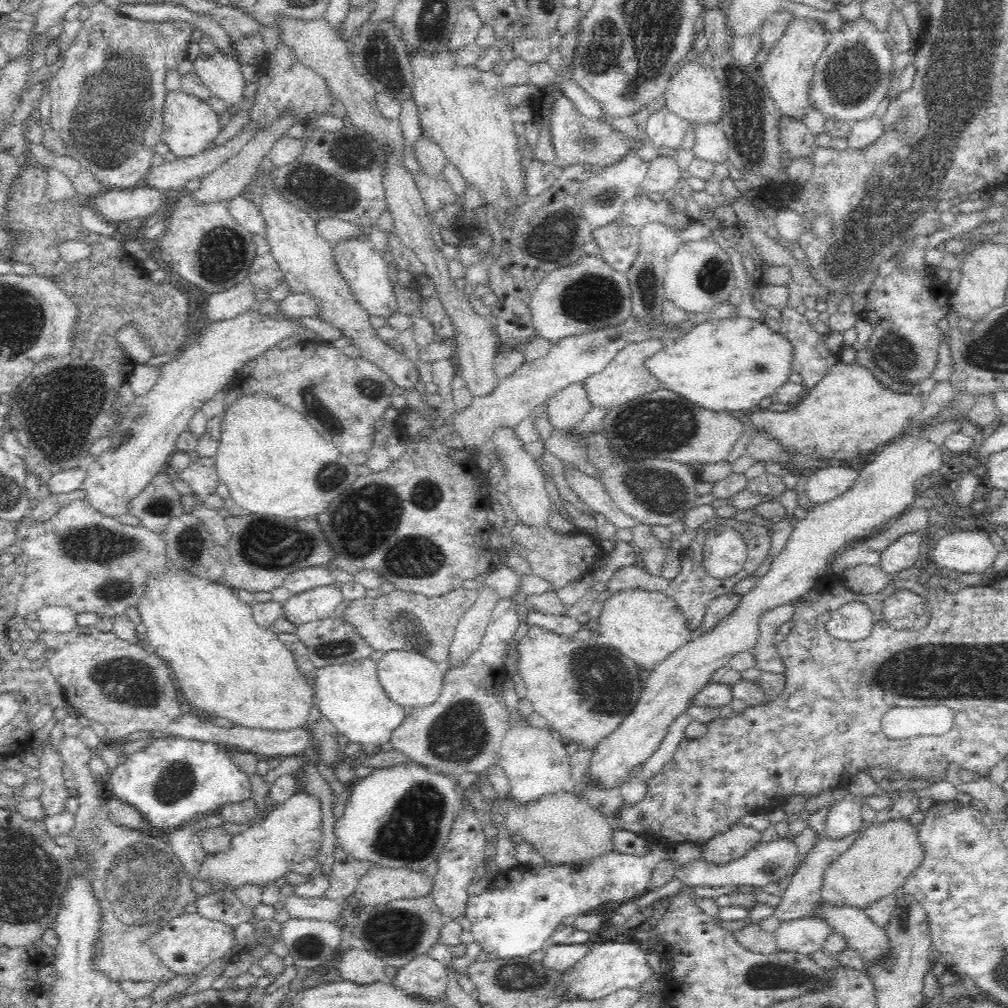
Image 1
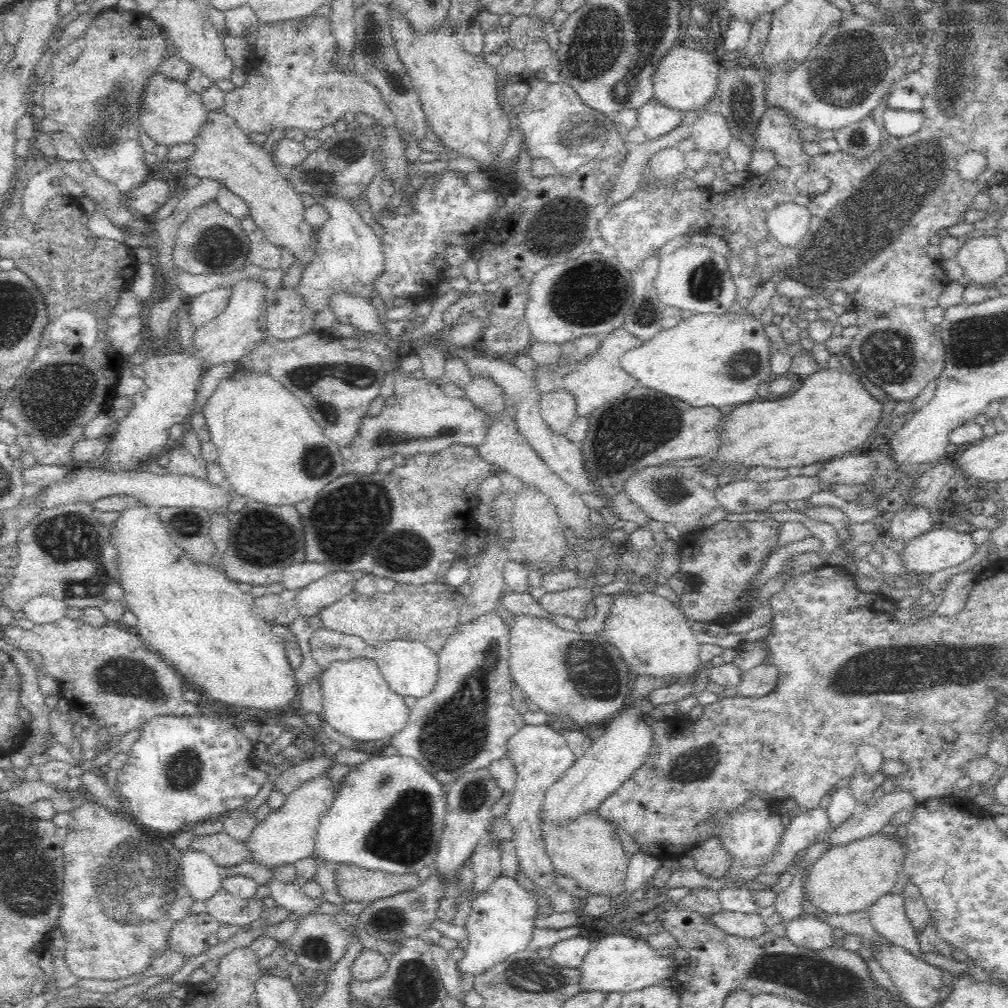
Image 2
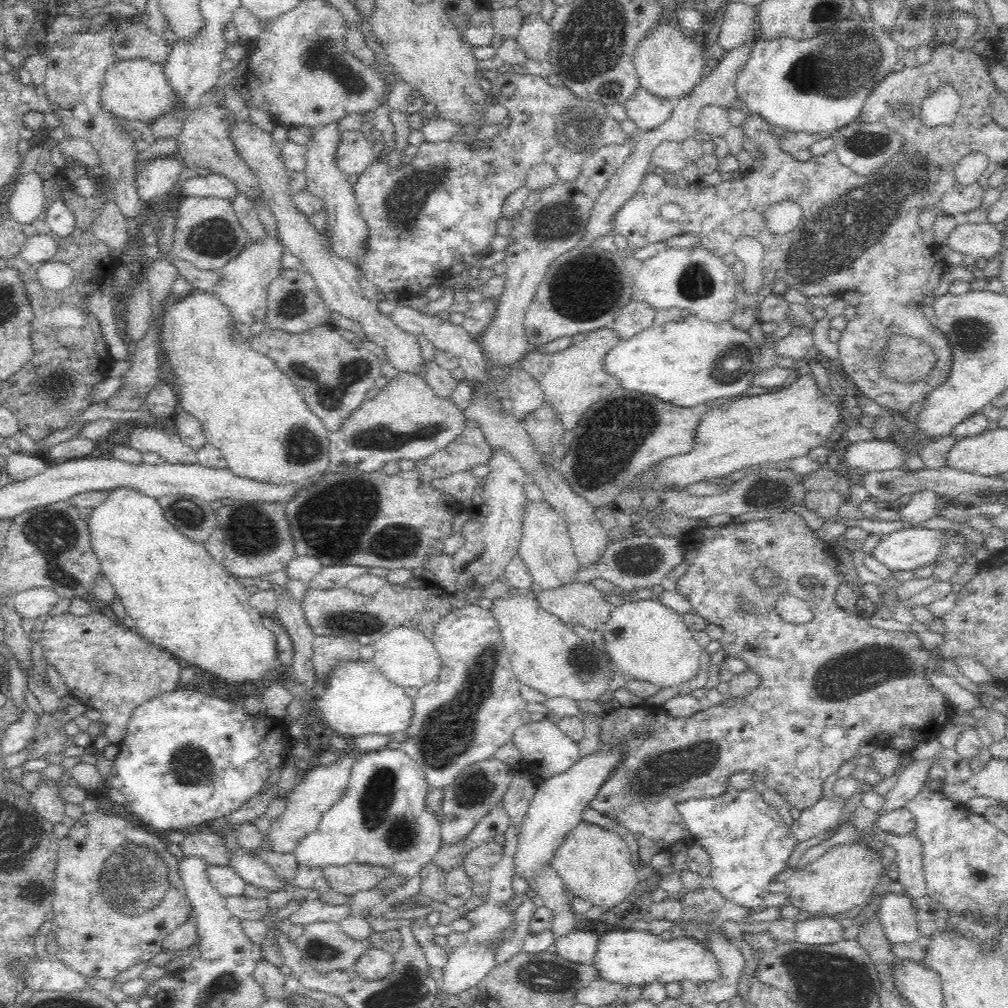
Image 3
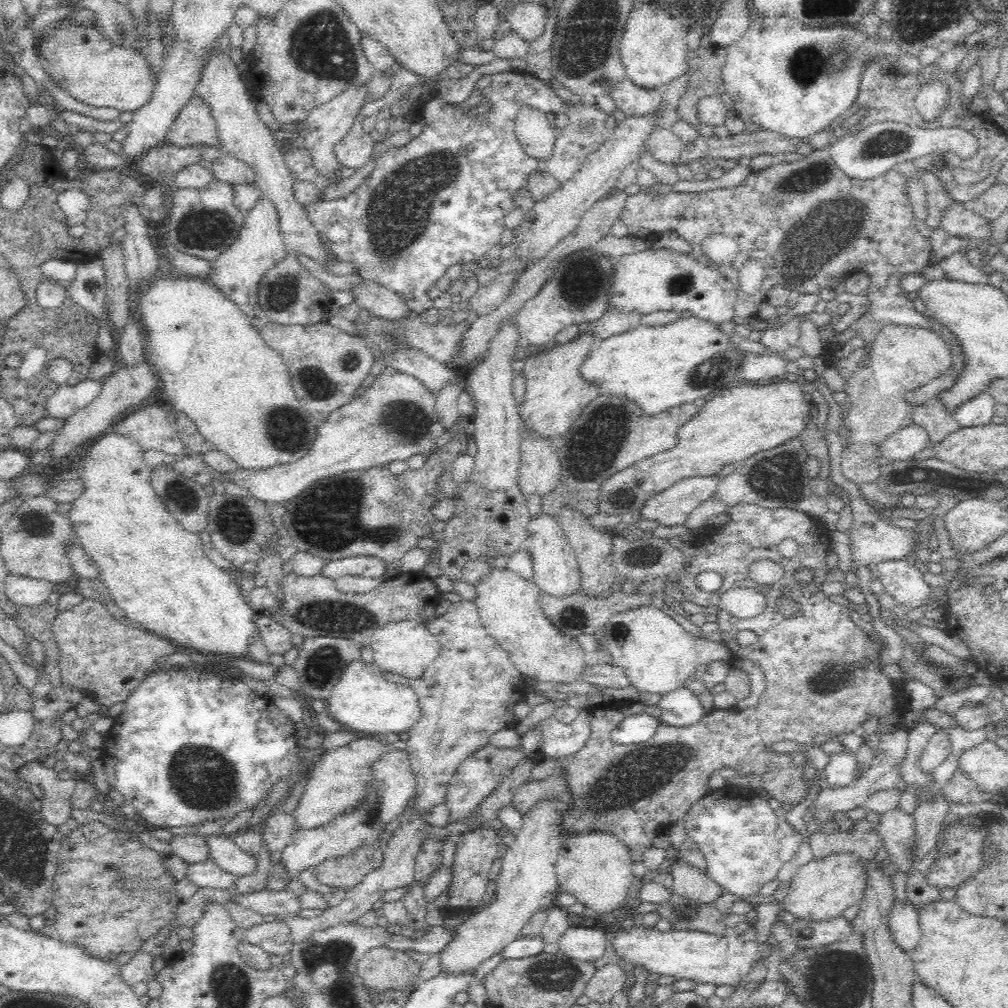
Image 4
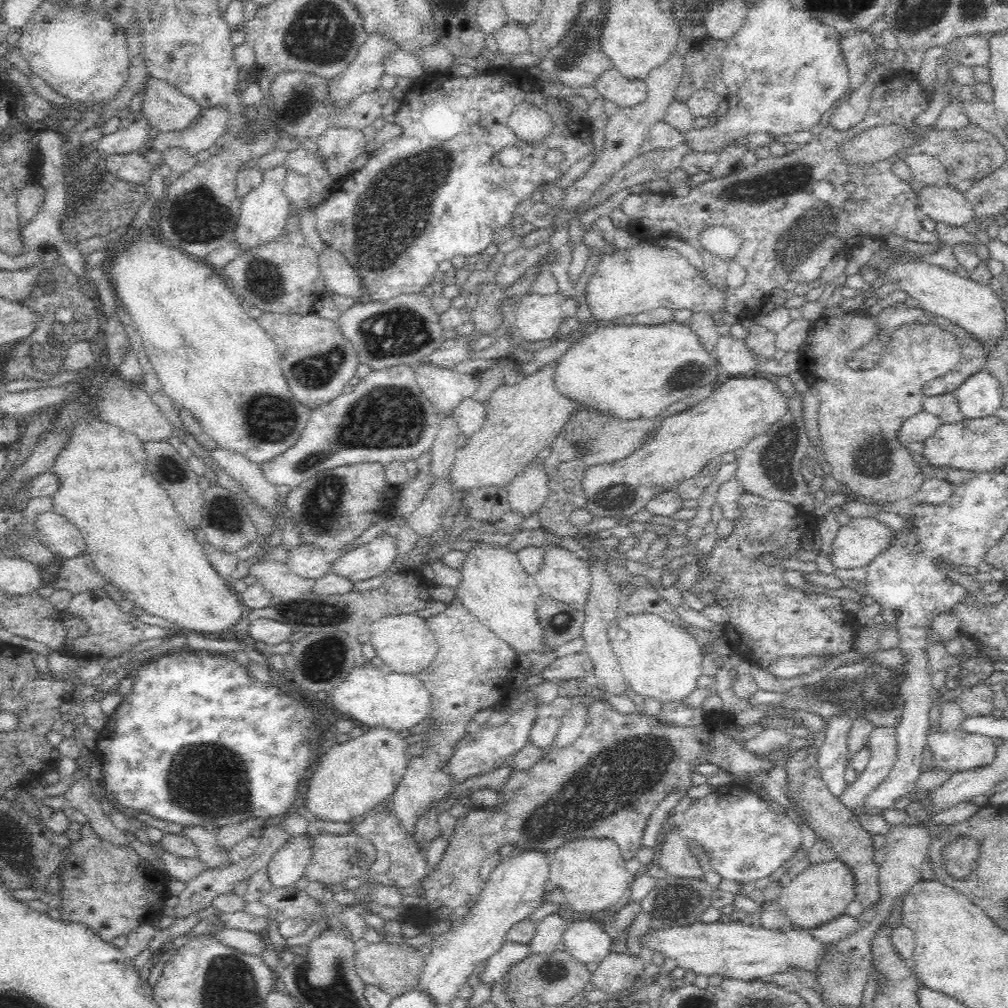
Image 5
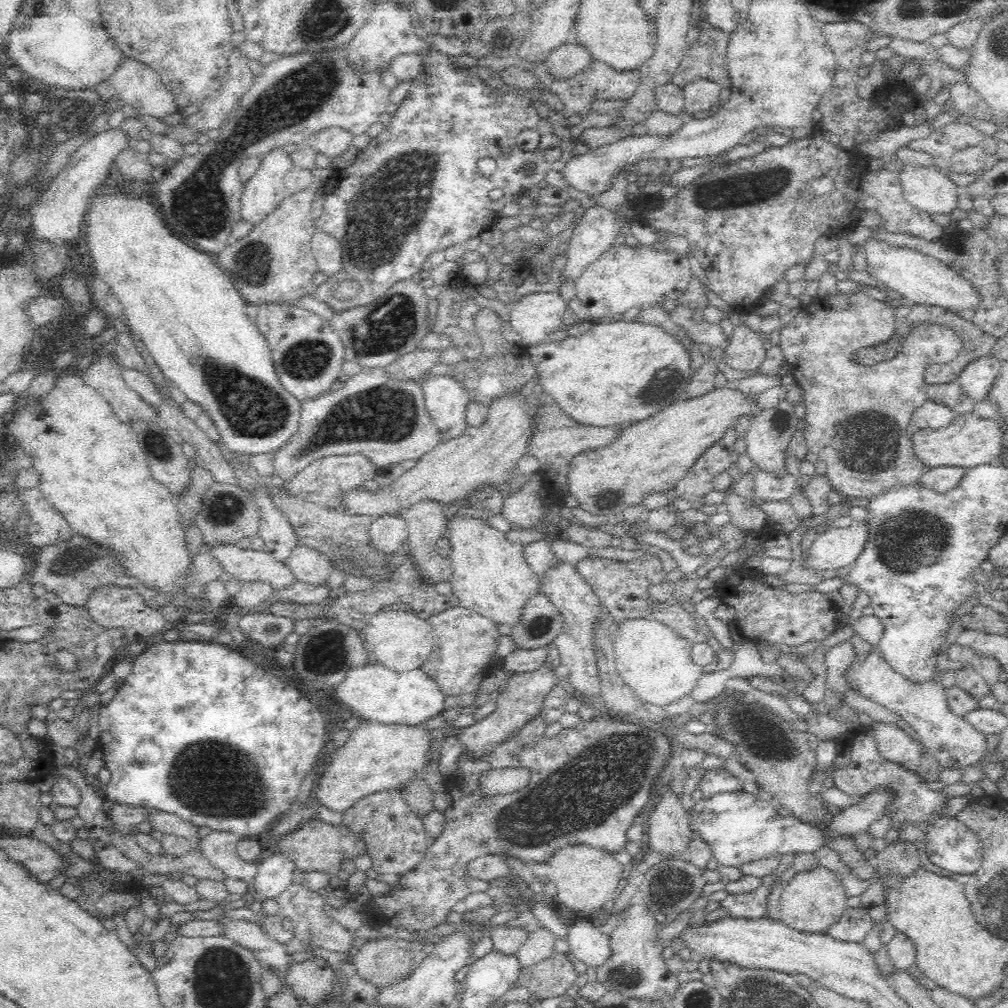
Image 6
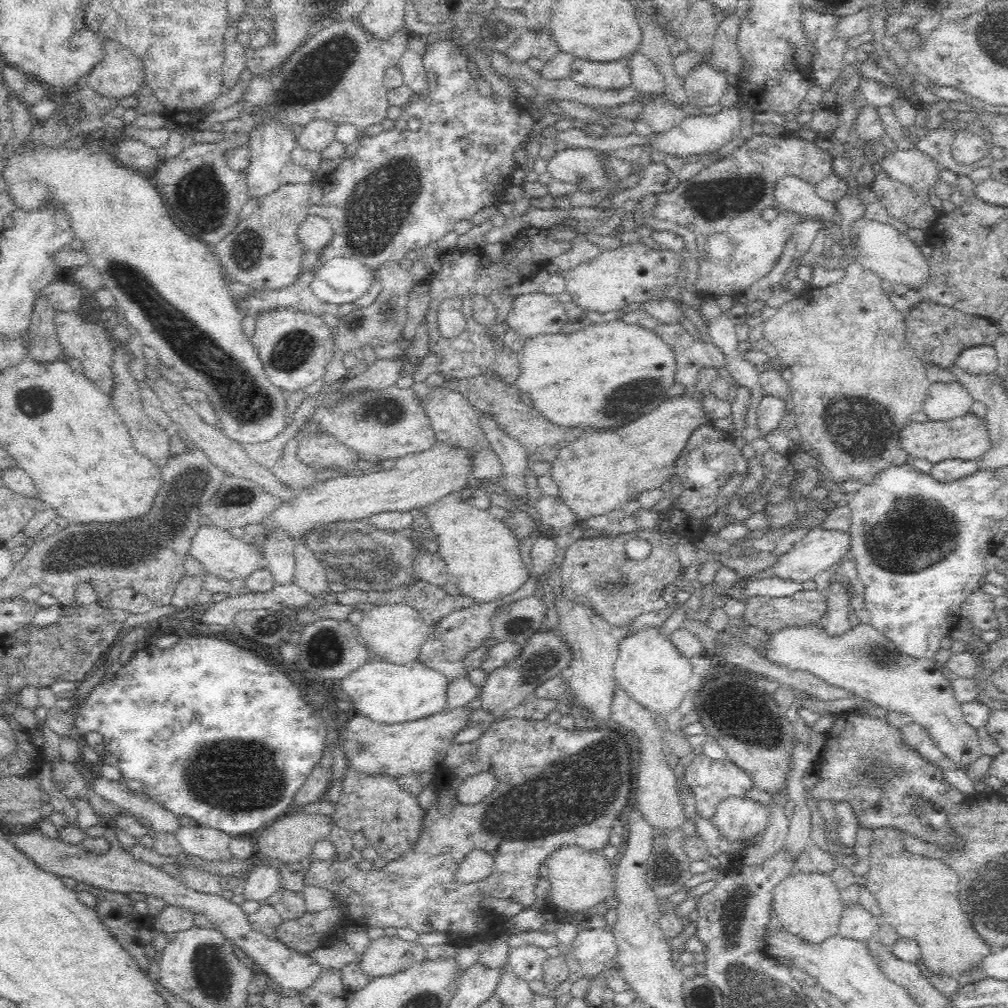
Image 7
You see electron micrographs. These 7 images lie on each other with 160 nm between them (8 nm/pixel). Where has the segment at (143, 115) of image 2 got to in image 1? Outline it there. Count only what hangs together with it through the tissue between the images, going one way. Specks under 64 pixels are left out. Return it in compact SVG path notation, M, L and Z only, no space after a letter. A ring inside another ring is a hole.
M181 88L170 92L166 90L161 108L160 140L176 157L203 153L210 149L210 144L216 140L223 128L219 123L219 115L204 99L200 99L200 96L186 94Z

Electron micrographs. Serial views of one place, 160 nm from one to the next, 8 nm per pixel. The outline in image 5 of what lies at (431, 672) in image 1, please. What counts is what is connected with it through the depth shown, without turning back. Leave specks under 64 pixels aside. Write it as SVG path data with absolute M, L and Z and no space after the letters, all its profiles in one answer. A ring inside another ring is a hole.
M412 614L384 615L369 624L369 640L376 656L392 670L400 674L416 674L428 668L438 652L432 631L422 617Z

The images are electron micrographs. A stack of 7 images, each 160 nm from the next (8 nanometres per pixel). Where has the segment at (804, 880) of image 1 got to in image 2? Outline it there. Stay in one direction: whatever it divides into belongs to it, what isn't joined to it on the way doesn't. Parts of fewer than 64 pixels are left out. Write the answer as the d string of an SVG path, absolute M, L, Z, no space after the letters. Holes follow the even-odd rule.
M895 787L892 792L884 793L871 808L860 808L838 828L829 830L826 833L828 849L879 834L880 830L884 828L884 824L890 822L896 813L905 809L914 810L917 804L910 791L902 789L902 787Z

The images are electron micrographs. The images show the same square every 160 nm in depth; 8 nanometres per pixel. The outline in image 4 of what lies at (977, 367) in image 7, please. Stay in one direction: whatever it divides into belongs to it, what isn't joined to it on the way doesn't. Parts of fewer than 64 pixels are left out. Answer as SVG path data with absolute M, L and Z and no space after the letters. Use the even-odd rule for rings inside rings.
M983 390L961 402L955 408L953 415L960 427L985 425L992 420L997 406L996 399L990 392Z

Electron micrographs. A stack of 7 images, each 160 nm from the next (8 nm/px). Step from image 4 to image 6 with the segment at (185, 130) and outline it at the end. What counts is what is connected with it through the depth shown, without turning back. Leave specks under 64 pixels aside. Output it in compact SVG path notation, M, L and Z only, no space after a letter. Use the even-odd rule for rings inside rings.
M123 54L117 64L116 70L108 79L99 82L95 86L95 92L105 102L112 101L112 98L118 98L122 105L128 104L128 106L133 106L140 115L146 114L163 118L164 116L179 112L179 108L175 105L172 94L160 82L160 77L143 62Z

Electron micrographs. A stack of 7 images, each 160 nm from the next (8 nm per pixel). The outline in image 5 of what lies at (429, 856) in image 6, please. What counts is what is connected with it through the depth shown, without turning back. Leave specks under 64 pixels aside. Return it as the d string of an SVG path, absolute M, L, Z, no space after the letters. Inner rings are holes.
M592 702L587 706L586 726L580 738L567 747L552 748L542 755L526 770L512 768L510 778L498 790L502 806L500 808L472 807L466 816L458 817L448 846L444 850L442 860L432 871L426 870L420 886L424 887L422 900L424 906L407 908L402 915L404 921L411 921L424 931L428 924L435 924L441 918L448 918L455 908L473 905L484 888L485 881L480 878L479 870L484 859L498 852L504 844L510 844L515 850L537 850L552 854L559 846L578 838L609 838L616 843L625 860L636 858L637 852L644 846L641 843L649 816L660 802L674 790L688 794L692 787L691 774L696 766L712 763L721 766L723 771L730 772L736 778L752 780L760 771L770 772L774 768L761 756L746 750L743 742L730 740L722 734L724 718L708 716L706 726L674 727L659 721L658 716L647 715L638 708L633 713L622 714L607 702Z

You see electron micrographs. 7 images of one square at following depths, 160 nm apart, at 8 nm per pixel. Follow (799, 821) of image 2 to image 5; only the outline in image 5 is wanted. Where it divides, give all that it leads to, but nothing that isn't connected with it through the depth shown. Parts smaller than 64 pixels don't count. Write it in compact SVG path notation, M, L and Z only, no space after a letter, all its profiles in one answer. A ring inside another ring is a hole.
M876 726L868 740L870 760L860 776L839 796L840 803L851 811L858 809L867 796L884 780L897 761L898 743L895 728Z

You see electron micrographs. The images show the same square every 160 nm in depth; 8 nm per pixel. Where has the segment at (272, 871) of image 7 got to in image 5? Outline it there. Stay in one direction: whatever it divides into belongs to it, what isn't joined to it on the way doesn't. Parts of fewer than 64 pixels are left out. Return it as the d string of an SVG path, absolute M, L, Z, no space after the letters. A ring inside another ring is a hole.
M308 834L293 837L284 848L280 848L272 856L265 868L273 888L297 885L298 879L305 874L310 859Z

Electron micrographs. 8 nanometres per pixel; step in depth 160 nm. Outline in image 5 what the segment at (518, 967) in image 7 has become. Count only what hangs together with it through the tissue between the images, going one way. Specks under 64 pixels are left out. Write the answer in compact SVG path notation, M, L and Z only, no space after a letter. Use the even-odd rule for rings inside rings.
M552 911L551 915L537 923L536 932L527 944L529 954L552 954L558 951L558 944L563 940L567 924L558 913Z

